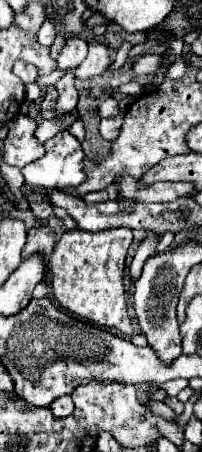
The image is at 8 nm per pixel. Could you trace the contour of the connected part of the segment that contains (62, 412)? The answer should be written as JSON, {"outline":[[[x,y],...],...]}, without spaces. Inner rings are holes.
{"outline":[[[65,396],[65,398],[57,398],[57,402],[51,402],[49,410],[53,412],[53,416],[57,418],[65,418],[73,412],[73,400],[71,396]]]}

